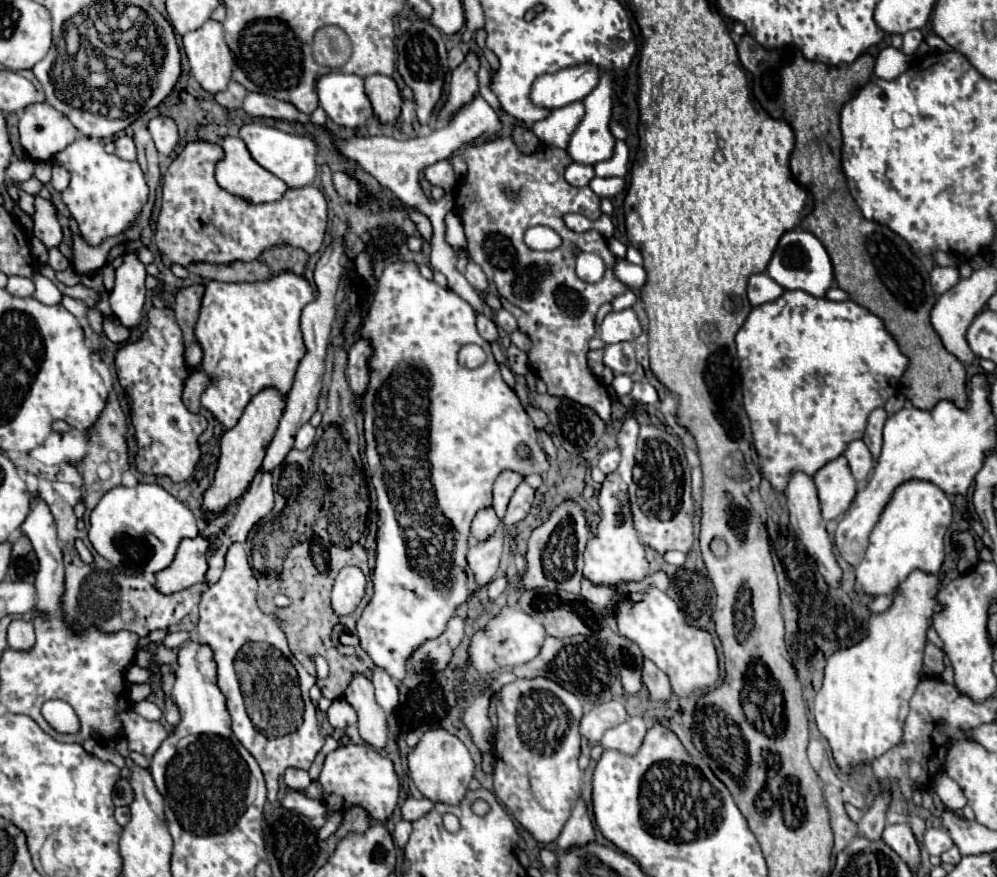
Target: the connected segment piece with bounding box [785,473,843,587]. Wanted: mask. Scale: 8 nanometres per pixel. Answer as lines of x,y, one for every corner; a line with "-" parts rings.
793,473
791,479
789,479
789,485
787,485
787,491
785,491
785,497
787,497
787,507
789,507
789,517
791,517
791,525
797,533
797,537
803,541
807,553
815,559
817,563
817,569
821,571
825,583
829,587
839,587
841,585
841,567
835,559
835,553
833,553
833,541
829,539
827,535
827,529
825,529
825,519
821,517
821,509
819,509
819,497
817,497
817,489
813,485
813,479
807,477
805,473

